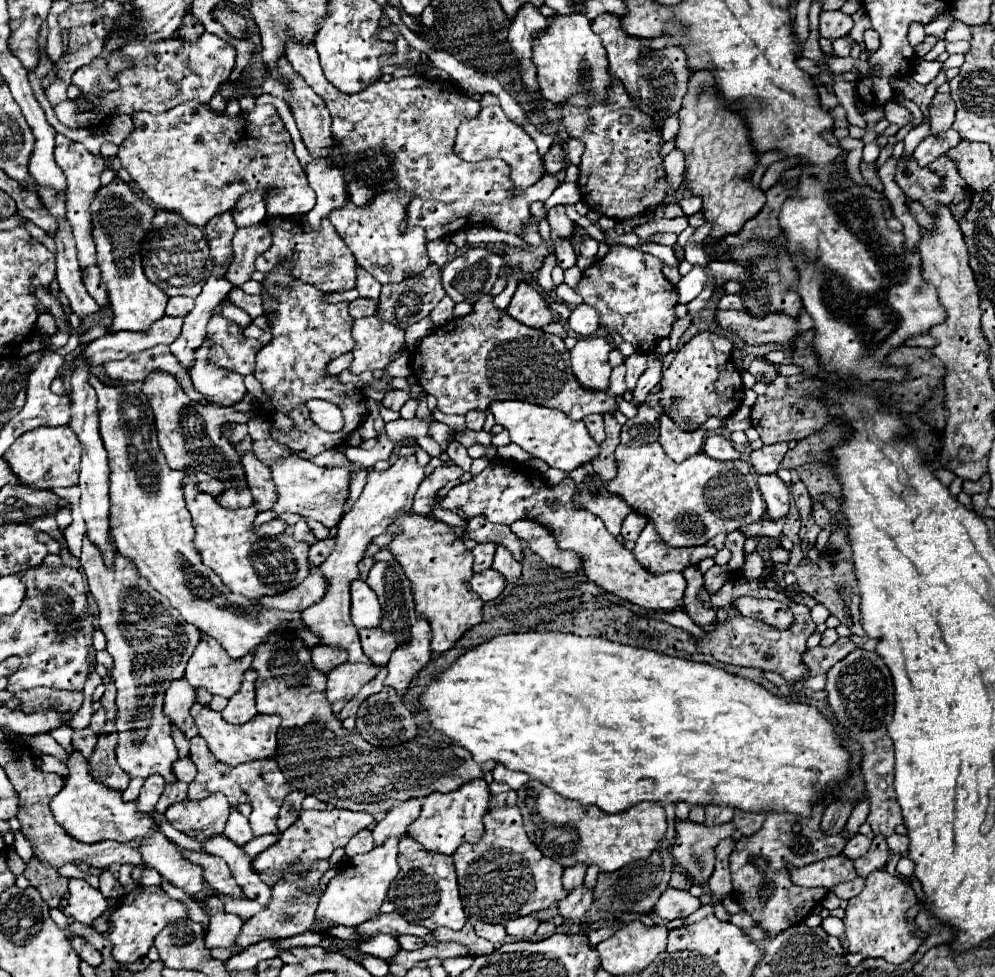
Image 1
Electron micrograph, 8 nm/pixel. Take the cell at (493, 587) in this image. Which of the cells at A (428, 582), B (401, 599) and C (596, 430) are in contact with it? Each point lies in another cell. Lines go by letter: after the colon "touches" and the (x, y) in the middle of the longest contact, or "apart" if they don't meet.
A: touches (473, 590)
B: apart
C: apart

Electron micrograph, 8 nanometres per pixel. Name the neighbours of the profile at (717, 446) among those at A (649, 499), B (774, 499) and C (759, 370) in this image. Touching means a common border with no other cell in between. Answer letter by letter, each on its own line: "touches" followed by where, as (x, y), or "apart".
A: touches (719, 459)
B: apart
C: apart

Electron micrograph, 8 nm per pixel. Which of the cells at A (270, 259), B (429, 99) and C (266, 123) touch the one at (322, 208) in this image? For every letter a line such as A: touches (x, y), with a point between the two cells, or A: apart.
A: touches (314, 228)
B: touches (344, 182)
C: touches (312, 191)

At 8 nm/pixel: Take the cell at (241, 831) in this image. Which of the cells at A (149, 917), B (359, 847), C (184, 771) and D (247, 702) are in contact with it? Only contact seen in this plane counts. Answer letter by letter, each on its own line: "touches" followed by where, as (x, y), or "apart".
A: apart
B: apart
C: apart
D: apart

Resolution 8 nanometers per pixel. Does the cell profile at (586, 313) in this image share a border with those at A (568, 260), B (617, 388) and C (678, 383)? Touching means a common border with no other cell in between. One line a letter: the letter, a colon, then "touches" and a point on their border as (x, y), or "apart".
A: apart
B: apart
C: apart

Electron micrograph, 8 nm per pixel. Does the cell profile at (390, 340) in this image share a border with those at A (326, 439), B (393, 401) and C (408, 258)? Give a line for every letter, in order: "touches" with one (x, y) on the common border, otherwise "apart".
A: touches (352, 336)
B: apart
C: apart

